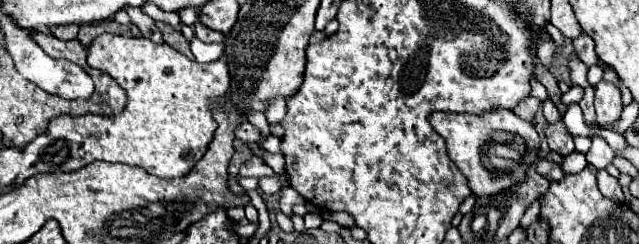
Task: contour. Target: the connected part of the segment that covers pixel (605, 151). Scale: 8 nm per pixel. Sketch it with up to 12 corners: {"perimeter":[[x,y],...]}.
{"perimeter":[[591,136],[587,162],[603,170],[613,160],[611,146],[601,136]]}

